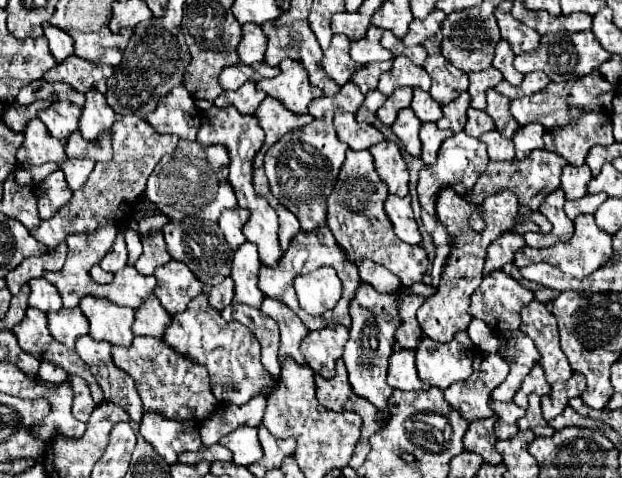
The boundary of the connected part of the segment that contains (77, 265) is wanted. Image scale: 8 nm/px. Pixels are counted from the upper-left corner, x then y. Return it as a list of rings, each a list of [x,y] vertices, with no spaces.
[[[103,226],[103,228],[97,228],[95,234],[73,234],[67,238],[67,246],[69,246],[69,252],[67,252],[67,262],[61,270],[57,272],[45,272],[43,278],[47,278],[61,294],[63,298],[63,306],[65,308],[75,308],[79,304],[79,300],[87,294],[93,294],[93,296],[101,296],[101,290],[103,286],[97,284],[91,276],[89,276],[89,270],[93,264],[97,264],[113,246],[115,242],[115,236],[117,236],[117,230],[115,226]]]

